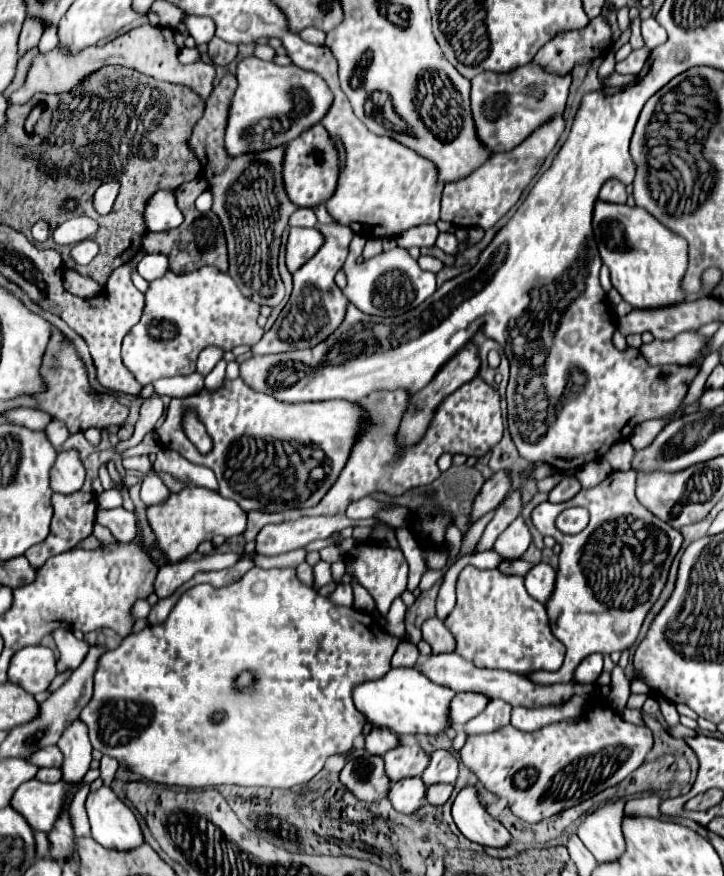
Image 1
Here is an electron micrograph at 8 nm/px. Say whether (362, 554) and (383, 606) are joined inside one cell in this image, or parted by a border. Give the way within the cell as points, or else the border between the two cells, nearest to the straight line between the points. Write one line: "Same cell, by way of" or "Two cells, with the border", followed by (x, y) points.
Same cell, by way of (382, 577)

